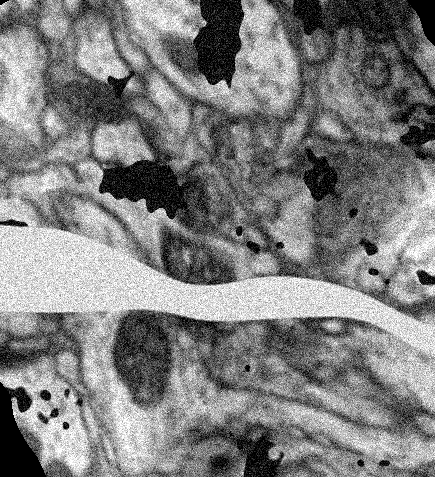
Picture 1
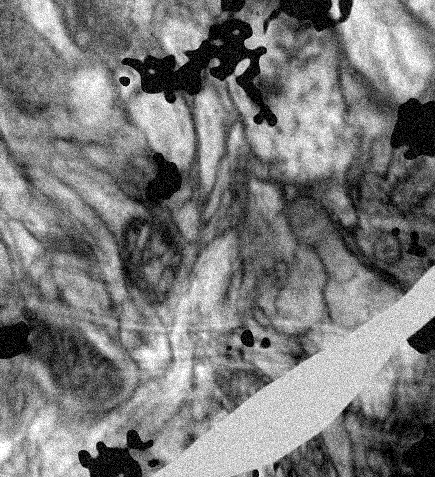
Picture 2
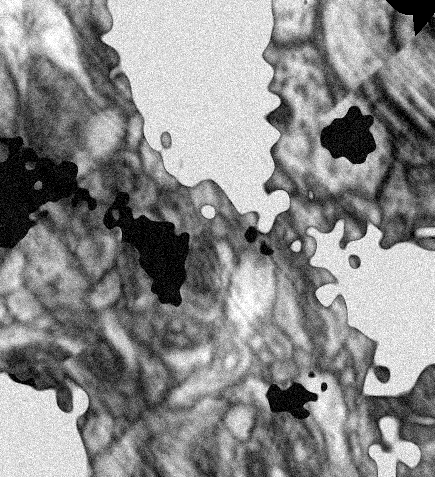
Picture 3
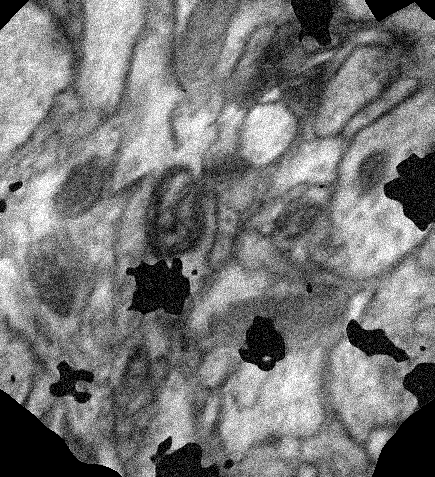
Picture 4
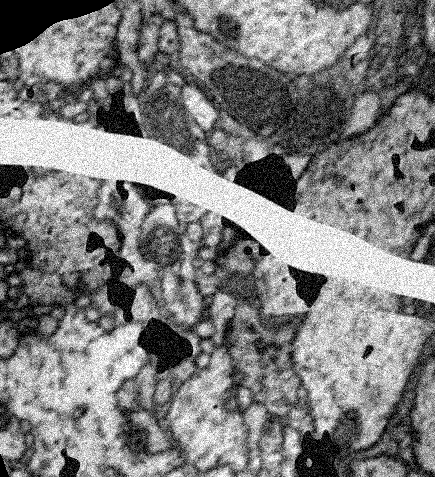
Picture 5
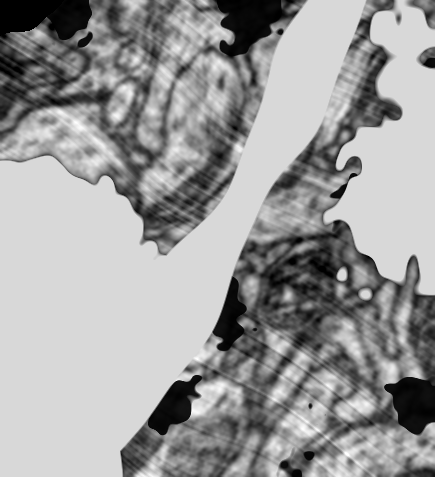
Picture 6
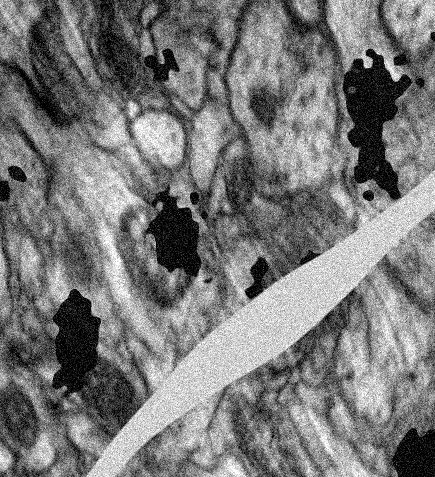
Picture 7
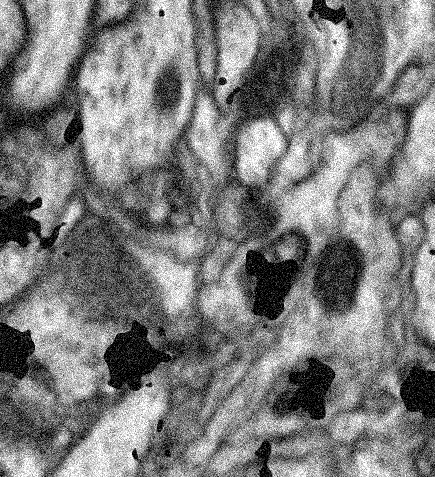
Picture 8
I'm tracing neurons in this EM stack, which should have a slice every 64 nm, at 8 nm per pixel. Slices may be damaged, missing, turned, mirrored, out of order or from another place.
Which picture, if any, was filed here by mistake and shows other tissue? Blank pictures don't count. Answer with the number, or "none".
5

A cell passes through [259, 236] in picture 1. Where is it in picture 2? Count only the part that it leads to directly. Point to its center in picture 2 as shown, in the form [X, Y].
[190, 254]

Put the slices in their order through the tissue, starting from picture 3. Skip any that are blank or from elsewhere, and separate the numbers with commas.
3, 6, 2, 7, 4, 8, 1

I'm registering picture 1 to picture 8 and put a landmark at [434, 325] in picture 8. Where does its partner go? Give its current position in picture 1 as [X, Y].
[79, 451]

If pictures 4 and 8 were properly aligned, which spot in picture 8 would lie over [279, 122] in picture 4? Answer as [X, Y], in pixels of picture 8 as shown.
[258, 135]

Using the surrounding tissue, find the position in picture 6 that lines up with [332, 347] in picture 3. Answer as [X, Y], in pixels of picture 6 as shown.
[233, 73]

